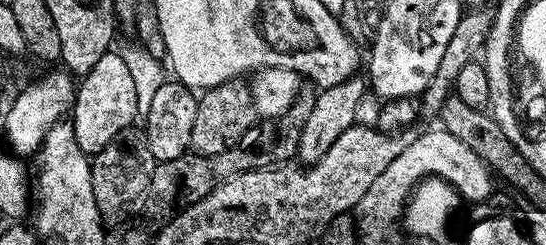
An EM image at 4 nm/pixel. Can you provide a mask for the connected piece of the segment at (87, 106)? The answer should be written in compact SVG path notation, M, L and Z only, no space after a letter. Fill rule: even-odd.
M110 50L91 66L86 76L80 77L77 97L73 103L71 123L75 130L75 142L79 142L86 154L103 151L123 129L138 119L135 102L135 81L127 71L120 51Z

